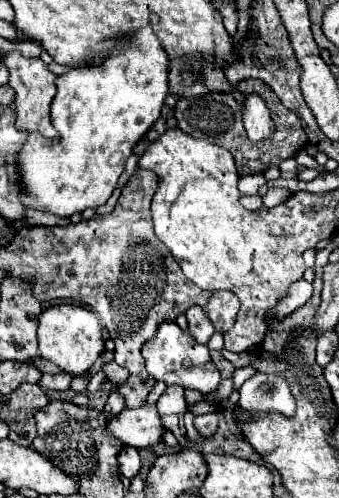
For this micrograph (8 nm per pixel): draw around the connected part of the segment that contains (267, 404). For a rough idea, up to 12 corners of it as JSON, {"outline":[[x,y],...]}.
{"outline":[[281,374],[243,382],[237,406],[251,416],[277,410],[291,418],[295,398]]}

